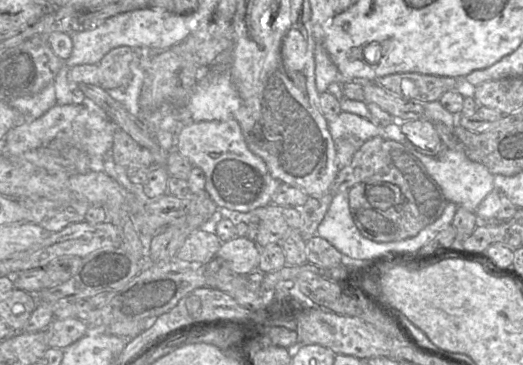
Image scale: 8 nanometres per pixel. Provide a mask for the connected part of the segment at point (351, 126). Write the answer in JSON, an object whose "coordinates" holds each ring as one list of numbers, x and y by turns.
{"coordinates":[[343,111,333,121,328,122,328,128,334,142,344,137,354,137,364,142,379,135,379,128,369,120]]}

